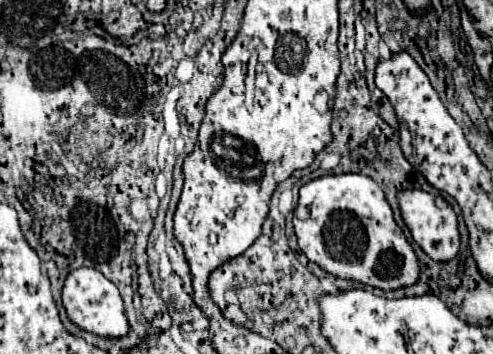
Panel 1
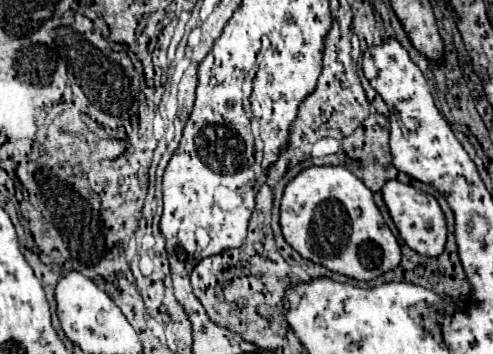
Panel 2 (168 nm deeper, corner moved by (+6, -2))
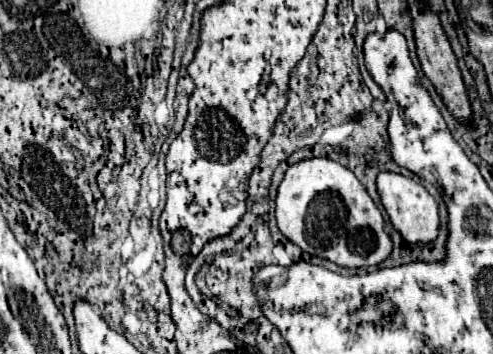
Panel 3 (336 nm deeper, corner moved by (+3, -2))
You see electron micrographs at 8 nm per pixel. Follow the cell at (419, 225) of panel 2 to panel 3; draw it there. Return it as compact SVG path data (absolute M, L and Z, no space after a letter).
M379 172L377 174L377 192L381 196L381 204L387 210L393 228L411 244L431 242L437 238L439 230L439 212L435 198L415 180L405 178L395 172Z

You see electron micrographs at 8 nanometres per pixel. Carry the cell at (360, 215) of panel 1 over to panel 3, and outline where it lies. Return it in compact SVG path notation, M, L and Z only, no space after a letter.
M307 158L287 168L285 178L281 180L277 188L277 200L275 200L275 218L279 230L297 244L303 252L311 256L327 258L339 266L345 268L363 268L363 266L375 266L383 262L391 250L391 238L383 230L383 216L379 208L373 204L371 196L363 188L363 184L355 178L355 174L341 166L335 160L329 158Z

